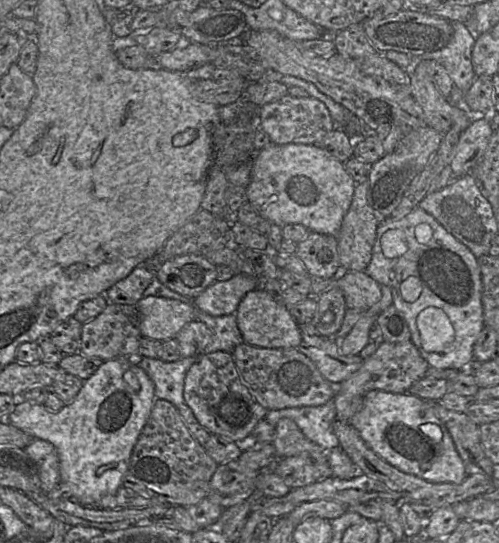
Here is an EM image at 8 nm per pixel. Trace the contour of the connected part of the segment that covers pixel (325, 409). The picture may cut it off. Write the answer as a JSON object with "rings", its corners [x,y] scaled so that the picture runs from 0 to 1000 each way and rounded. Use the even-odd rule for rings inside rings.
{"rings":[[[657,738],[641,748],[537,755],[531,764],[531,773],[547,785],[565,770],[587,773],[619,810],[653,831],[681,820],[665,788],[667,777],[675,772],[667,738]]]}

